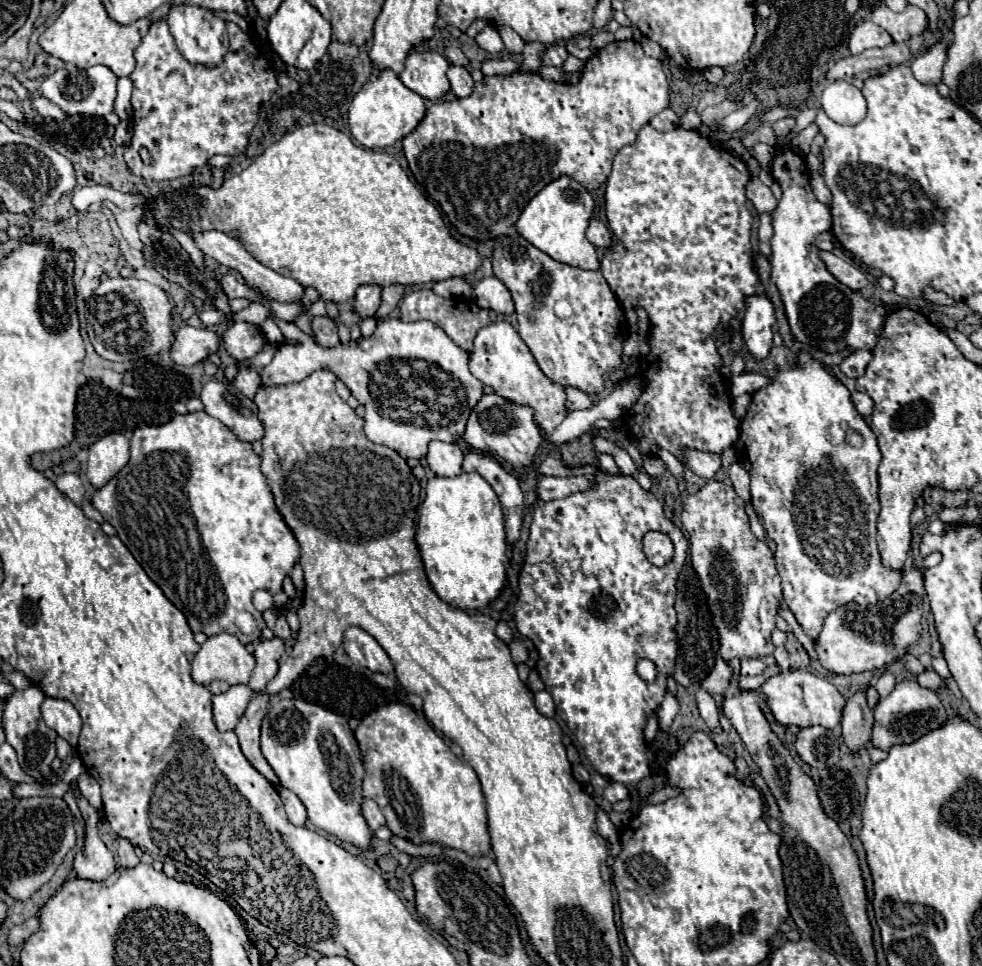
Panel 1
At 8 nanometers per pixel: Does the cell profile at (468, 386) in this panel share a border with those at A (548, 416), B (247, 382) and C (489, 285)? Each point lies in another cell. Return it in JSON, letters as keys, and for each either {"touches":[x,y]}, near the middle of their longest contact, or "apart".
{"A":{"touches":[471,371]},"B":{"touches":[267,364]},"C":"apart"}

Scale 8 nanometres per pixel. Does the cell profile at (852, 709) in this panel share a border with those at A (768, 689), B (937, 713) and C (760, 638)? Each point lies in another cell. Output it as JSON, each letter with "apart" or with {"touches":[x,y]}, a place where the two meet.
{"A":{"touches":[842,713]},"B":{"touches":[872,727]},"C":"apart"}

